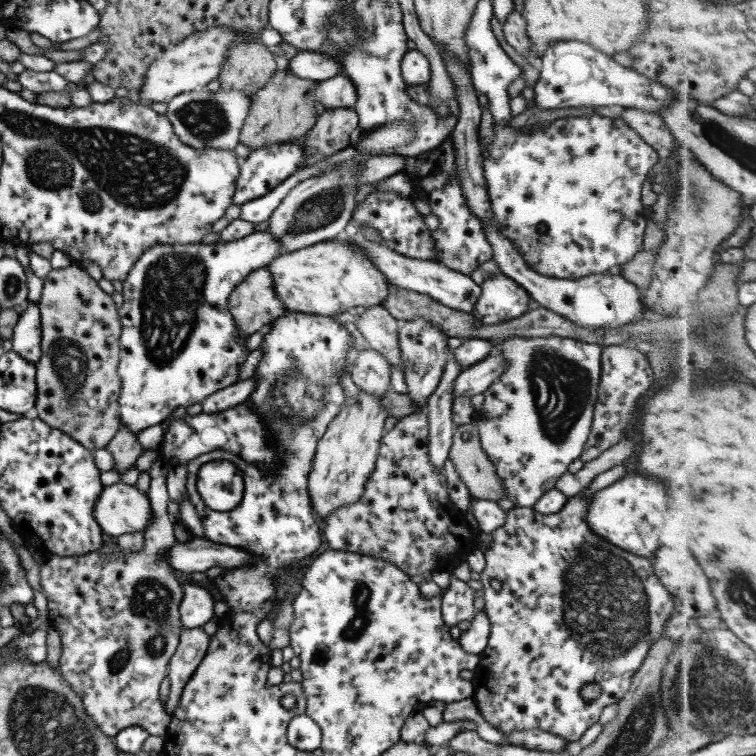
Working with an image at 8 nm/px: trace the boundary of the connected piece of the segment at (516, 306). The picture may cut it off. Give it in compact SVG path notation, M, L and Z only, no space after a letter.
M503 273L488 274L480 285L480 295L470 313L477 323L491 325L509 321L528 311L529 293Z

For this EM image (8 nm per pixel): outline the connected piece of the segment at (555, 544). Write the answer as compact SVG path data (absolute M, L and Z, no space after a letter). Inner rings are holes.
M578 493L567 497L567 502L563 504L561 510L546 515L535 511L533 507L514 506L506 510L505 522L491 532L491 541L483 548L485 568L480 572L479 581L484 592L483 610L489 620L490 627L485 649L478 655L479 664L472 671L471 684L473 689L471 698L476 704L479 716L502 734L538 729L564 738L567 742L579 740L585 730L592 724L597 723L603 706L609 706L613 702L617 703L621 696L625 695L625 692L629 689L631 678L644 660L651 641L662 636L665 621L669 620L674 612L672 597L655 576L654 567L649 564L649 560L637 558L633 554L625 554L625 550L621 550L621 548L605 542L605 538L599 538L597 534L593 534L593 530L585 522L589 501L591 501L591 496L585 497ZM491 578L501 582L499 590L495 591L491 588L489 584ZM592 682L596 682L601 688L601 695L595 700L585 700L580 696L580 686L582 684L592 684Z

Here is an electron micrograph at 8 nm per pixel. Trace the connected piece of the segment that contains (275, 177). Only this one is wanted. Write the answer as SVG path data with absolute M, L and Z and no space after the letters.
M302 139L297 142L285 142L285 144L273 144L251 149L249 155L240 162L231 205L241 207L245 202L260 198L284 182L289 175L294 174L305 157L301 143L303 143Z

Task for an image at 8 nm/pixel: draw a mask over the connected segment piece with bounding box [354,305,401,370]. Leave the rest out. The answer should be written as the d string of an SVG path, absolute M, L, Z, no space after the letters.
M381 305L367 307L363 312L359 312L359 314L360 318L354 325L356 330L362 334L364 340L369 344L369 349L376 350L381 356L385 357L385 360L391 366L401 370L400 338L397 336L399 321L392 318Z

